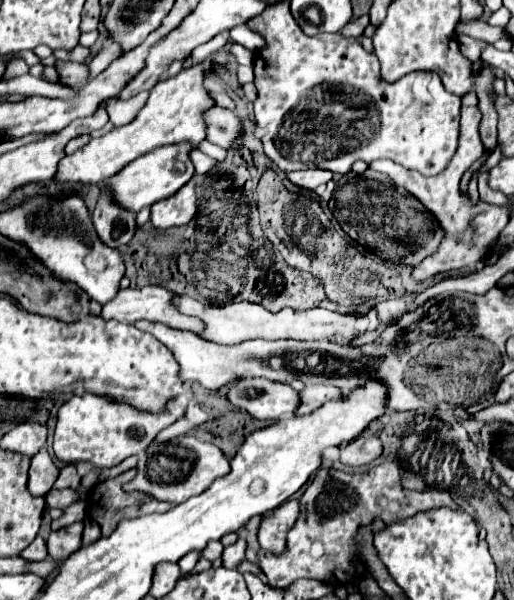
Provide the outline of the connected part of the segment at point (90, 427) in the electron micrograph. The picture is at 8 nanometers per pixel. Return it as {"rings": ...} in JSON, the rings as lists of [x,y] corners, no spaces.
{"rings":[[[74,395],[58,411],[54,453],[66,463],[90,461],[94,467],[114,467],[126,457],[146,449],[164,427],[182,417],[182,409],[186,409],[186,403],[176,401],[176,409],[164,411],[162,415],[150,415],[134,411],[134,407],[122,407],[120,403],[106,403],[106,399],[98,399],[98,395]]]}

